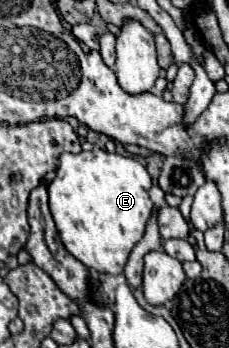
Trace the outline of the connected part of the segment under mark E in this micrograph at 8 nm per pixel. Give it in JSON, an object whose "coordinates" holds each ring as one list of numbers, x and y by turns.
{"coordinates":[[101,148,61,154,47,194,57,234,67,252,95,272,121,274,131,248,141,240,153,212,153,202,147,194,149,188,149,172,131,156,111,154]]}

